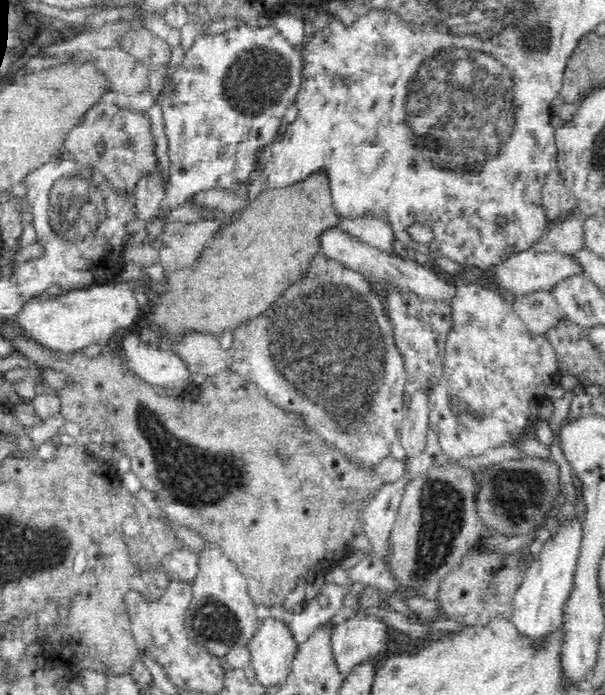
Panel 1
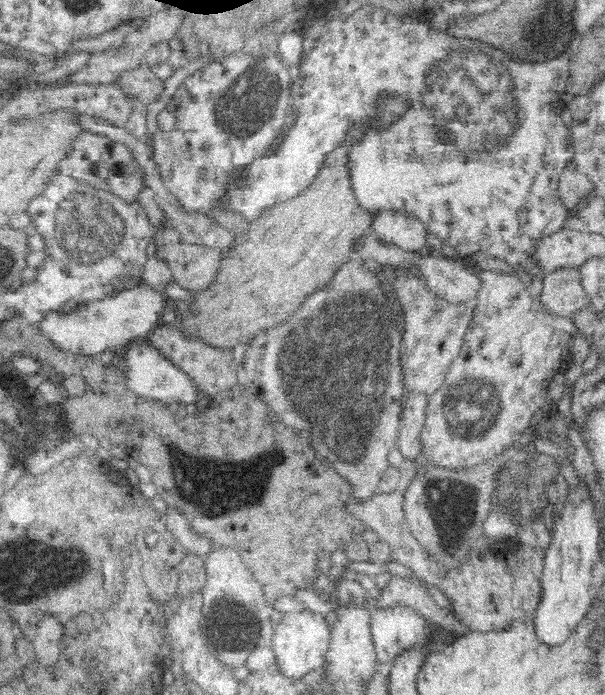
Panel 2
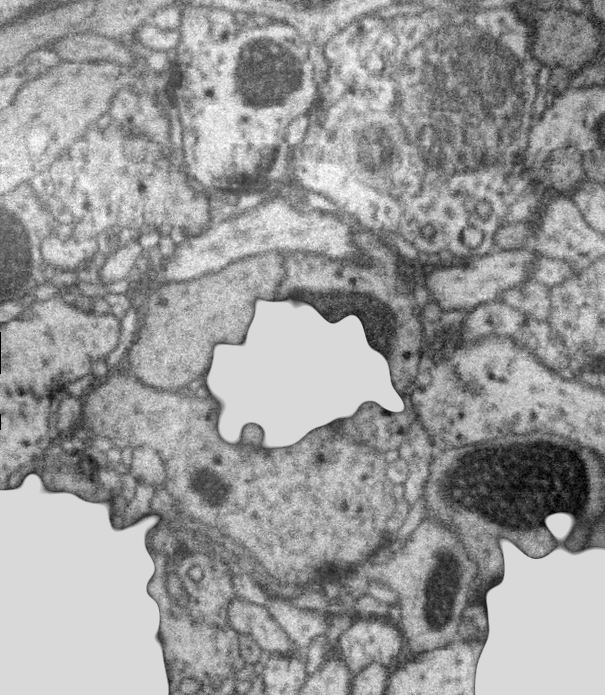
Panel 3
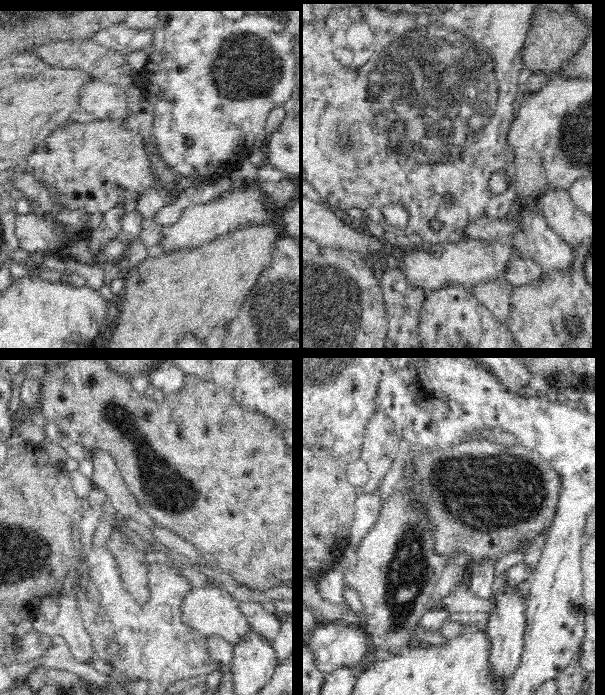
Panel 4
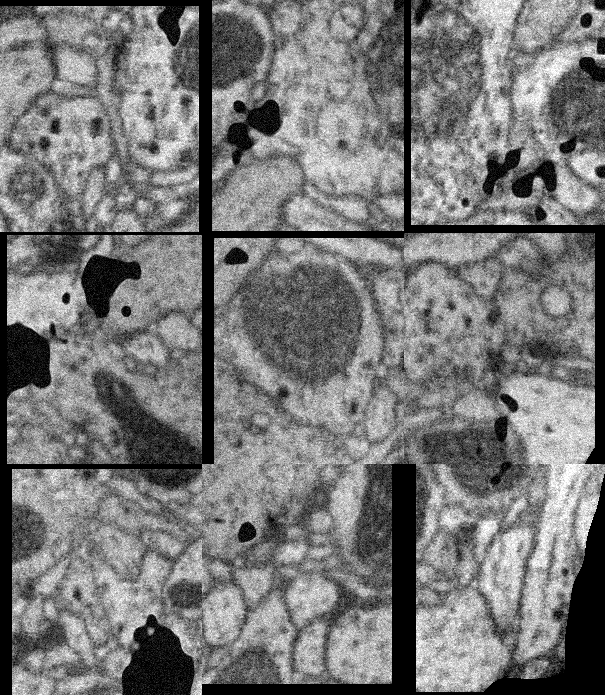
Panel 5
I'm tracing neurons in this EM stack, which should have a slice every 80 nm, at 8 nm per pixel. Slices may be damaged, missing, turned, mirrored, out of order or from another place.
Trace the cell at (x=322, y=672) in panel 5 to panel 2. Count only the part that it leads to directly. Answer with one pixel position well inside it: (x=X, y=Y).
(x=403, y=677)

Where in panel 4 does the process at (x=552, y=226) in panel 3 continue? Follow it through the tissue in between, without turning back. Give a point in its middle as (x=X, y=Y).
(x=547, y=248)

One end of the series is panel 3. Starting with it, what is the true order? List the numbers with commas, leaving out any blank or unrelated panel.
3, 4, 5, 1, 2

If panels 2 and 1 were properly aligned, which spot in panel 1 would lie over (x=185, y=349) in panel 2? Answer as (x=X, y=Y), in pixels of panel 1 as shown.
(x=170, y=333)

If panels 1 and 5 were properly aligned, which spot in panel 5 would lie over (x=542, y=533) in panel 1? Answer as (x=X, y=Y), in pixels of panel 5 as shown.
(x=512, y=493)

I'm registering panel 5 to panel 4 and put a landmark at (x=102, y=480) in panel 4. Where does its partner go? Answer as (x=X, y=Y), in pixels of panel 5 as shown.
(x=94, y=454)

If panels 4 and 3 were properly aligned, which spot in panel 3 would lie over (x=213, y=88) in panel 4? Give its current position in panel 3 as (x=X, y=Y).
(x=231, y=98)

